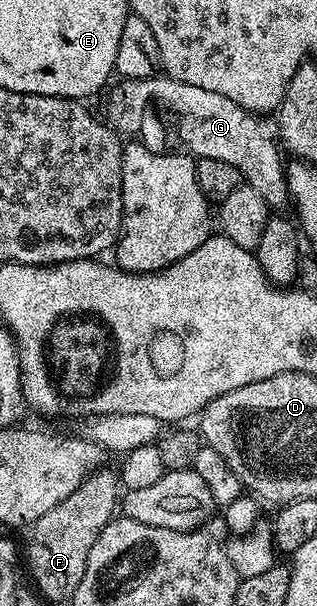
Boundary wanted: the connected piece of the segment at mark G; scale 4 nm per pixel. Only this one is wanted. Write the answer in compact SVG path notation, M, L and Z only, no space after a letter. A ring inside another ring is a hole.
M157 73L152 77L144 77L143 80L131 80L122 78L108 90L108 97L105 103L104 118L109 127L120 136L133 137L138 134L138 117L143 111L150 108L153 99L161 101L167 105L177 117L177 135L181 139L183 146L194 158L207 158L222 160L223 163L230 163L237 171L241 173L242 180L259 191L259 195L271 209L287 205L290 202L289 188L286 185L285 159L282 159L282 150L278 142L270 135L265 133L258 116L249 113L239 107L231 99L218 95L215 91L204 90L203 87L194 87L189 83L183 83L170 77L166 73Z

